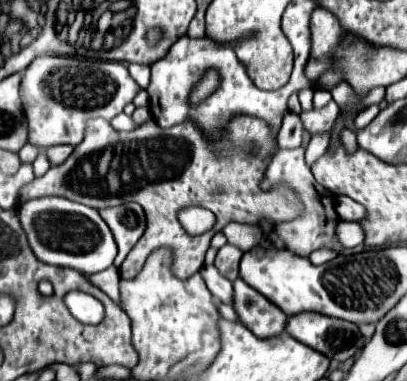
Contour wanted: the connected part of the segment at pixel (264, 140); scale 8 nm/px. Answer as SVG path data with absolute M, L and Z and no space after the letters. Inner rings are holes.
M243 114L235 115L227 125L225 137L217 143L207 141L207 137L197 129L193 121L179 123L164 133L147 133L147 129L159 129L159 125L149 119L135 131L121 133L115 131L105 119L97 117L87 121L87 131L81 145L73 149L73 153L63 165L51 167L43 177L33 179L29 185L23 186L20 201L39 199L45 195L59 195L77 203L85 203L93 209L111 207L117 205L117 201L137 201L145 211L146 229L141 241L137 241L137 245L131 249L131 253L121 265L121 277L128 279L141 271L145 259L153 249L159 247L171 247L175 251L173 273L179 279L187 279L204 266L209 241L227 223L283 223L291 221L297 215L299 199L295 192L285 186L268 192L261 191L259 187L277 141L265 121ZM186 129L192 129L189 138L193 146L192 152L191 149L183 149L183 141L179 141L179 138L185 138ZM193 129L197 131L197 138ZM247 145L257 145L257 149L249 151ZM187 153L195 157L187 157ZM189 205L213 211L217 217L215 227L203 235L189 235L177 219L177 211Z

